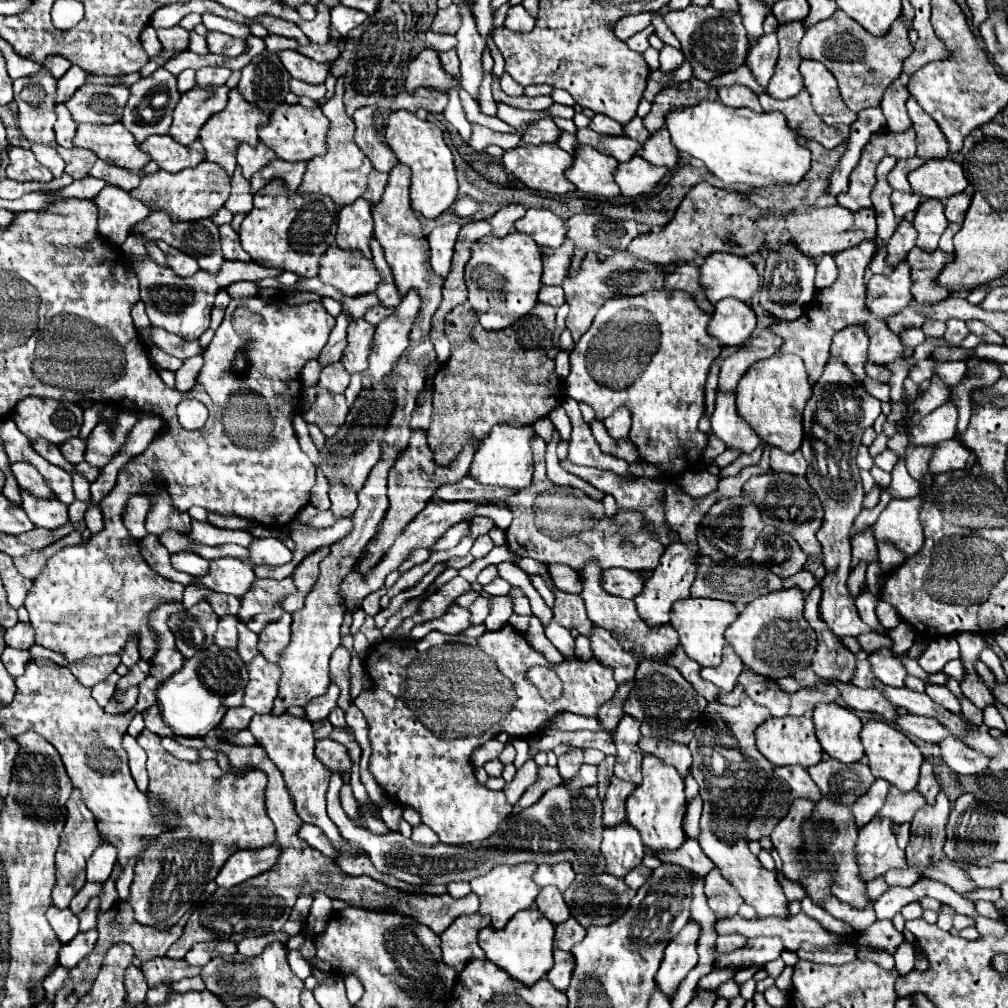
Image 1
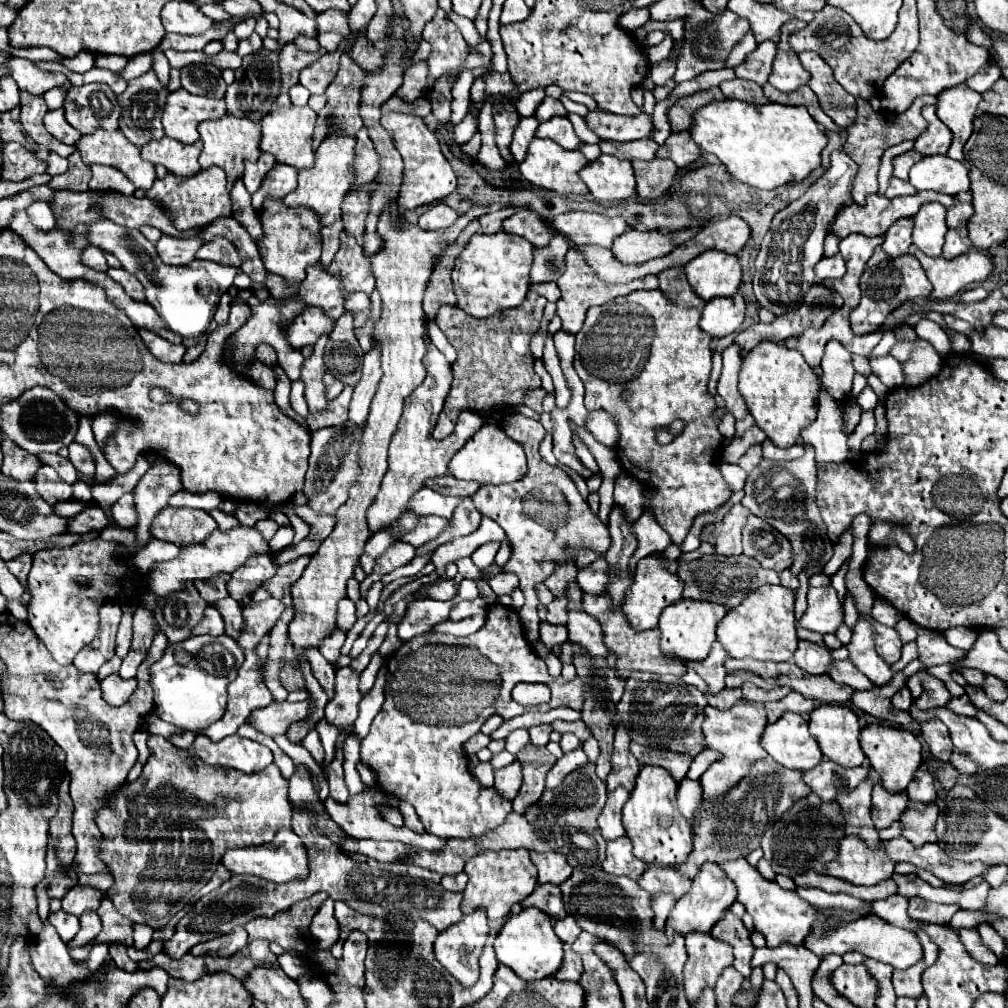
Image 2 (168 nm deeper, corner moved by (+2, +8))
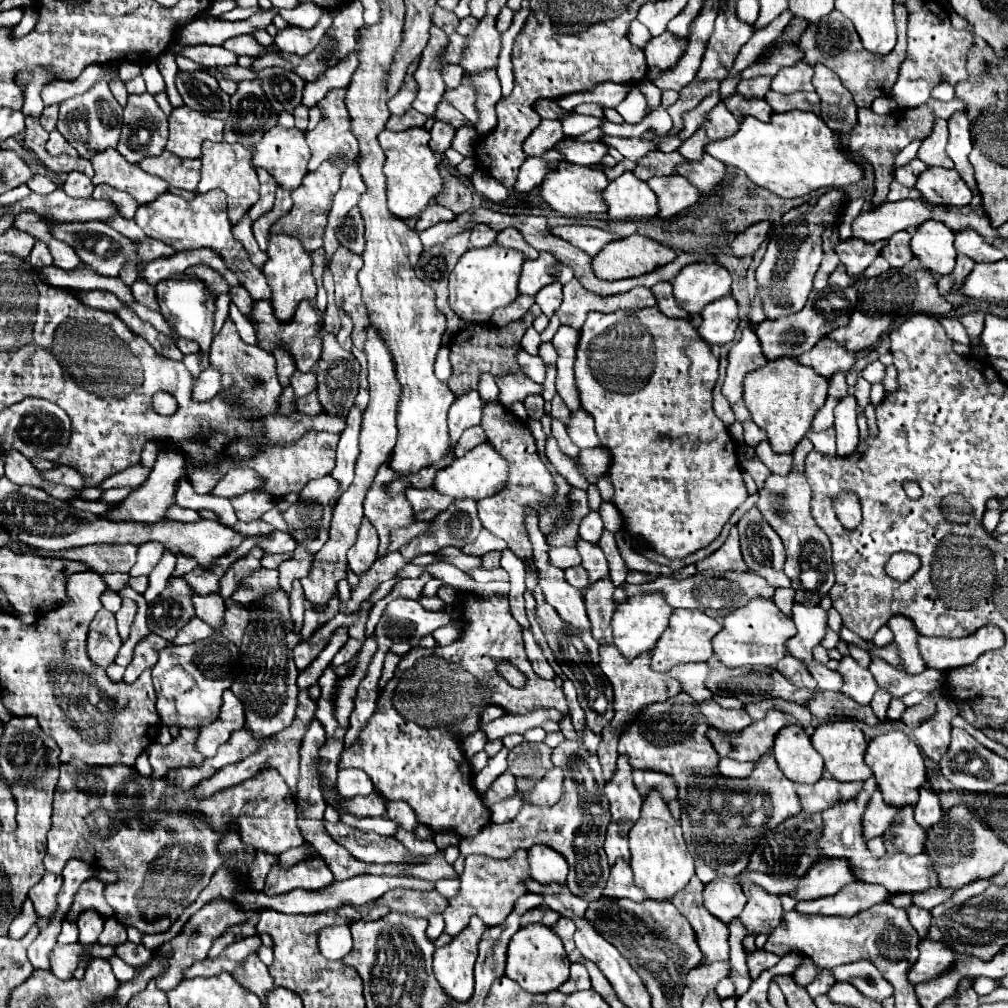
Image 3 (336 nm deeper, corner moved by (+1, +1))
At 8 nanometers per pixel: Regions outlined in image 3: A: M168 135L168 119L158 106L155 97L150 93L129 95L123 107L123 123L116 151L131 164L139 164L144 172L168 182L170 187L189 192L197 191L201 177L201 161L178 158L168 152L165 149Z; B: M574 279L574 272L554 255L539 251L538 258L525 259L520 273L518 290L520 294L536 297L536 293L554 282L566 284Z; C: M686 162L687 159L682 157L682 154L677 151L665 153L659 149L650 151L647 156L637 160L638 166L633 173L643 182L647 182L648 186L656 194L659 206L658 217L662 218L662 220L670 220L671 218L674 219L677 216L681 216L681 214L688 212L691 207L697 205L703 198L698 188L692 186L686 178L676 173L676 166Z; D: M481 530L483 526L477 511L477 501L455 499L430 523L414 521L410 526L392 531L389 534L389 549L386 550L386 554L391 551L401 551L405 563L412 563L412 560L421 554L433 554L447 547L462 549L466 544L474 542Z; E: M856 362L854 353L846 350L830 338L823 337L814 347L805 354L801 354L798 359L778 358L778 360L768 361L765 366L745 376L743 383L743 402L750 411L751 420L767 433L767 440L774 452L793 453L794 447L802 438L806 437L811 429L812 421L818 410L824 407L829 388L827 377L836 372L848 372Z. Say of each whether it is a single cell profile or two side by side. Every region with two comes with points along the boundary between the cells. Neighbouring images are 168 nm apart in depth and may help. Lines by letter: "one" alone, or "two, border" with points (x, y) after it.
A: two, border (165, 149), (158, 155), (144, 157), (138, 163)
B: one
C: two, border (676, 174), (654, 176), (646, 181)
D: two, border (429, 523), (423, 532), (414, 536), (399, 550)
E: two, border (796, 360), (811, 368), (826, 377)

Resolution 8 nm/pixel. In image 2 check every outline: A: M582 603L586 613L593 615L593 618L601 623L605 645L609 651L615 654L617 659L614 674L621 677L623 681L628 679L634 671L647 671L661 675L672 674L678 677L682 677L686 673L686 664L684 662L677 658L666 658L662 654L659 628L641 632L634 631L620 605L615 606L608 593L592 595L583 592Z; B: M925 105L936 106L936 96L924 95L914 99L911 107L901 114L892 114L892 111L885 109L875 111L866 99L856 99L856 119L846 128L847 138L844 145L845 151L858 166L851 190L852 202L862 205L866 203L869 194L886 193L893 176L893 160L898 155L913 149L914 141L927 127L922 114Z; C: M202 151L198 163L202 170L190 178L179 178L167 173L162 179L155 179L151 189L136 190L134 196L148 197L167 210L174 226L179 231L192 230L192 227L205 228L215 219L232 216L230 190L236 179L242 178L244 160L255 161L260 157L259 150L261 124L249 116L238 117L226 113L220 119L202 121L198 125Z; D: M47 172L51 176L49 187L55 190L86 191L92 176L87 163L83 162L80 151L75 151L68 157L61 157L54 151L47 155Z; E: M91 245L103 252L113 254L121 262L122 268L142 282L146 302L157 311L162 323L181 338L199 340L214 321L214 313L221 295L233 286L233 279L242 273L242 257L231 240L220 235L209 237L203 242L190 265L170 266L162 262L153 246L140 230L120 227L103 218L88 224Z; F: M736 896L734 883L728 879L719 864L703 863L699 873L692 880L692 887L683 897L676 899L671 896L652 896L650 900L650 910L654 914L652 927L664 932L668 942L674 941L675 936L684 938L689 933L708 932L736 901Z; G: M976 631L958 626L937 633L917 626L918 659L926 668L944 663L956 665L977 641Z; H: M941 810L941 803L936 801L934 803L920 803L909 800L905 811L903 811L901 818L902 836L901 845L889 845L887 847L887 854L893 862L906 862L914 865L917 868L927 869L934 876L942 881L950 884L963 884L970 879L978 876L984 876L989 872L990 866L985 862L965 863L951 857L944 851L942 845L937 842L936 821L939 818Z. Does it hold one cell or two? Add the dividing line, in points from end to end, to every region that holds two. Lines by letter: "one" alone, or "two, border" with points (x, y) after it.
A: one
B: two, border (913, 141), (903, 140), (889, 146), (882, 153), (879, 158), (877, 172), (878, 192)
C: two, border (202, 169), (211, 165), (216, 165), (222, 169), (225, 173), (226, 184), (229, 190)
D: two, border (66, 157), (67, 168), (62, 173), (51, 176)
E: two, border (195, 258), (204, 258), (214, 262), (221, 262), (224, 265), (239, 267)
F: two, border (677, 899), (666, 918), (663, 927), (664, 931)
G: two, border (942, 632), (941, 634), (951, 645), (967, 651)
H: two, border (905, 839), (917, 847), (928, 842), (936, 842)

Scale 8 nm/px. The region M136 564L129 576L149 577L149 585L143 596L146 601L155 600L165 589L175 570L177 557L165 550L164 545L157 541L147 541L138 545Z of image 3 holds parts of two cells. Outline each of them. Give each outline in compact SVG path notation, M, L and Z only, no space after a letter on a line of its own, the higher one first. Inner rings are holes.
M147 541L138 545L136 564L129 572L129 576L149 577L150 572L158 565L165 553L164 545L157 541Z
M165 550L158 565L150 572L148 589L143 593L146 601L155 600L163 592L167 582L172 577L176 563L177 557L175 557L175 554Z

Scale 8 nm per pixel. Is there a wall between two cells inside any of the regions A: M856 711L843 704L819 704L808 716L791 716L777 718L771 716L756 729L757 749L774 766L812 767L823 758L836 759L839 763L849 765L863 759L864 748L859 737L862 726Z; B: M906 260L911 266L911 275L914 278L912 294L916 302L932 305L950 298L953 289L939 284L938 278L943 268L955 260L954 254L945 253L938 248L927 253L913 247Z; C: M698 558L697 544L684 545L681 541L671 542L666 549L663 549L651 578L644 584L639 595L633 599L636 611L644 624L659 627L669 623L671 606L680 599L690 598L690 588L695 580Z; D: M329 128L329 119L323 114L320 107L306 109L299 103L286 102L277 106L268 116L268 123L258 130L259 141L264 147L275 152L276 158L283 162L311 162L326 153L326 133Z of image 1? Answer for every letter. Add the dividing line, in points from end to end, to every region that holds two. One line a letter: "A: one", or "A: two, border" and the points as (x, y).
A: two, border (811, 715), (814, 736), (825, 756)
B: one
C: one
D: one

